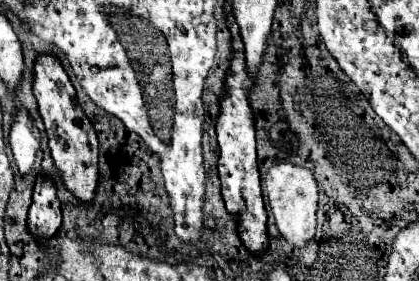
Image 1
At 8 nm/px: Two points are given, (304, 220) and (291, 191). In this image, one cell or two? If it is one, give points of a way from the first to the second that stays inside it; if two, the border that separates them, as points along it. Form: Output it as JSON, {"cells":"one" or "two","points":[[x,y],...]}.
{"cells":"one","points":[[290,207]]}

